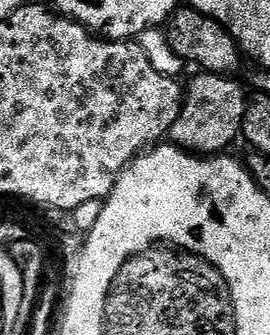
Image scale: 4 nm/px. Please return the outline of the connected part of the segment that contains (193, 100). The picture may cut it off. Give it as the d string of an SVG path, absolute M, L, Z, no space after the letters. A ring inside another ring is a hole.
M197 74L184 93L181 113L171 126L168 139L186 152L198 156L215 156L226 151L233 139L241 136L241 123L247 92L244 92L233 78L216 74Z

